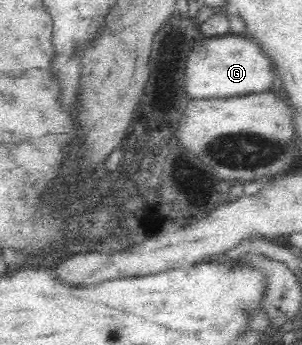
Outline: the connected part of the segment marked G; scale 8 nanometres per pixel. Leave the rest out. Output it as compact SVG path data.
M226 34L206 37L194 44L186 54L184 62L184 84L182 88L190 98L228 98L246 96L266 91L277 82L276 73L269 57L252 38Z

